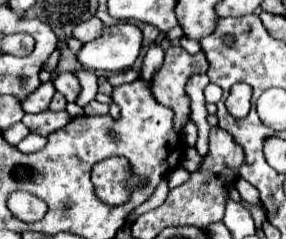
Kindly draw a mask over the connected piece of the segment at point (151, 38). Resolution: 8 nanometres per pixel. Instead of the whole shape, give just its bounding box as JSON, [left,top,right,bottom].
[138,23,160,47]

